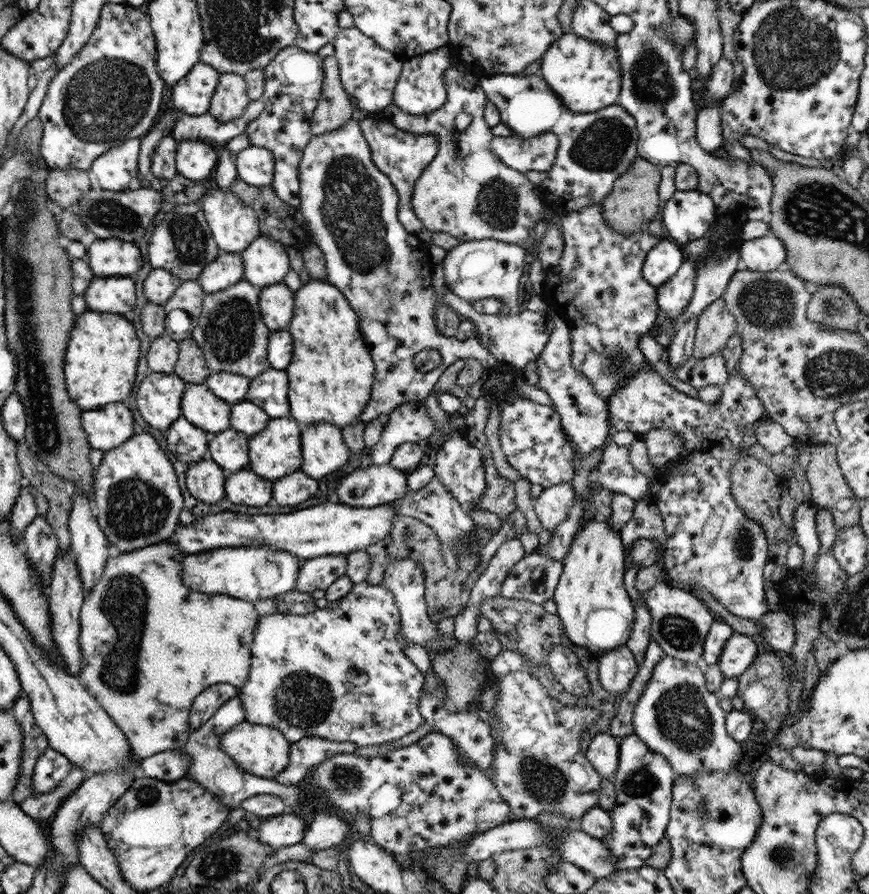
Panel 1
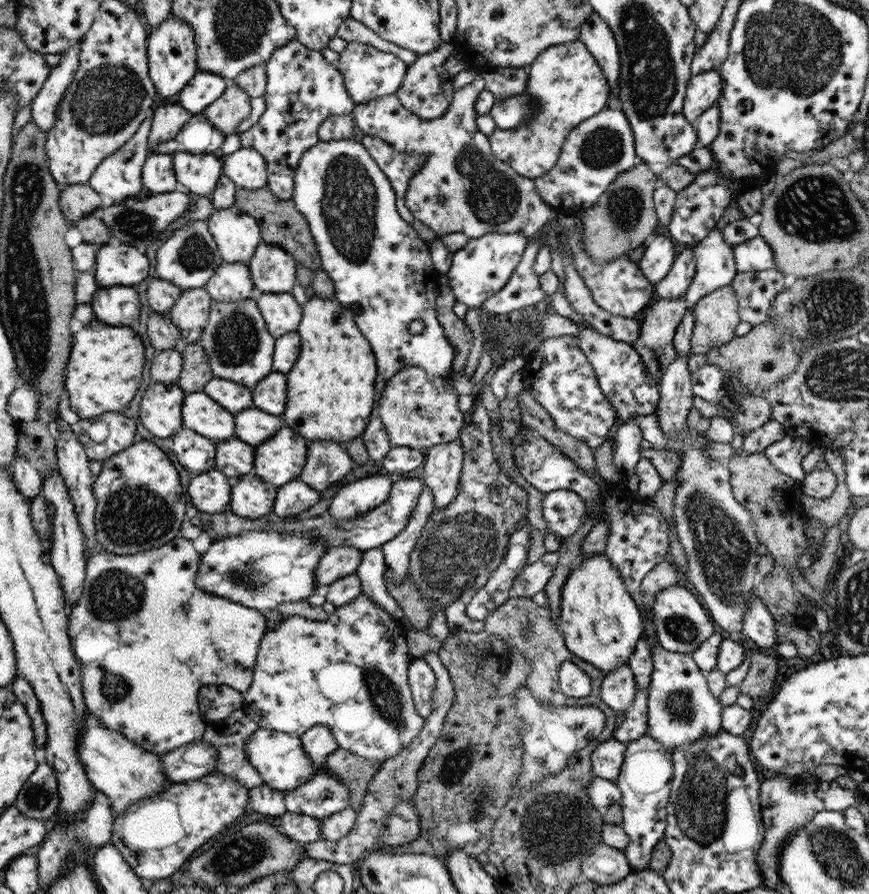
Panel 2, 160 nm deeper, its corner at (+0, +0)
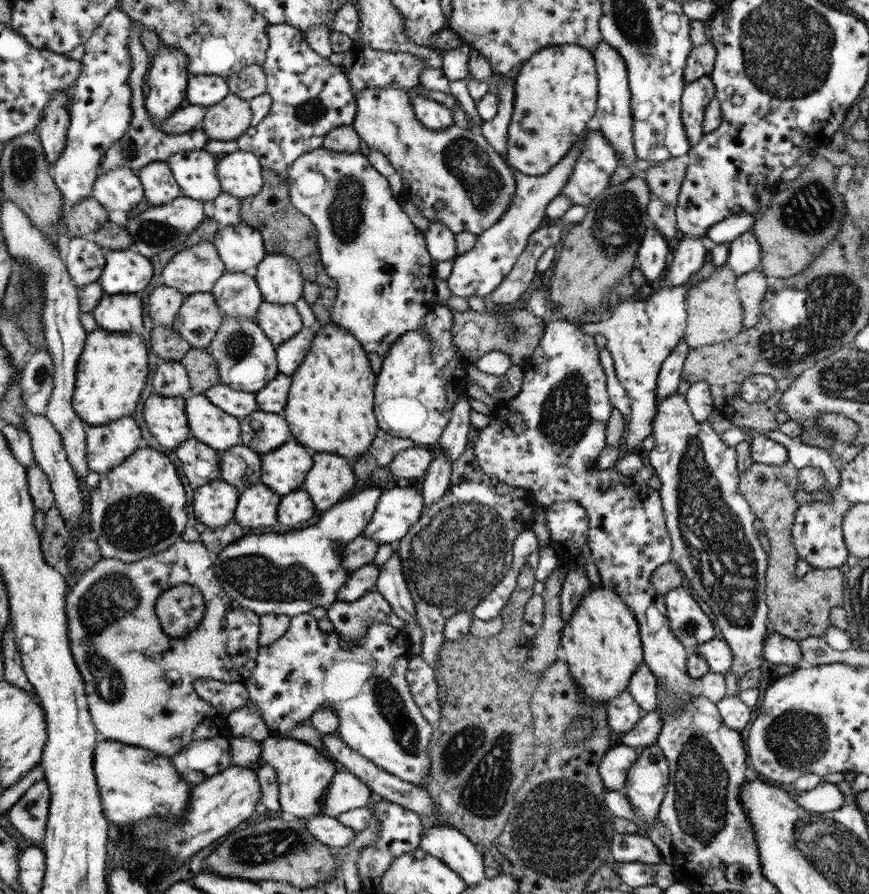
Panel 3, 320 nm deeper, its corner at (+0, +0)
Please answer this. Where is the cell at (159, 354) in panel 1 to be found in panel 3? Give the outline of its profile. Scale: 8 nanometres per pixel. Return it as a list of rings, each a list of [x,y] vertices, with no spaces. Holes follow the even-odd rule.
[[[160,360],[154,378],[153,393],[162,397],[188,397],[189,378],[184,366],[178,361]]]

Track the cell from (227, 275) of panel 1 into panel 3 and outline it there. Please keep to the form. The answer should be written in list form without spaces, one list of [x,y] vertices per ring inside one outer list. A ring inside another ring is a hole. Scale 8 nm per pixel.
[[[225,271],[211,293],[218,301],[222,314],[227,316],[256,320],[259,308],[264,303],[262,290],[254,274],[246,272]]]

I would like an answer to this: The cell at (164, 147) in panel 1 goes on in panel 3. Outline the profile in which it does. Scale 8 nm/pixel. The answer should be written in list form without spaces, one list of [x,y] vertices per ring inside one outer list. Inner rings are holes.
[[[152,162],[137,172],[150,205],[168,204],[182,195],[182,189],[167,162]]]

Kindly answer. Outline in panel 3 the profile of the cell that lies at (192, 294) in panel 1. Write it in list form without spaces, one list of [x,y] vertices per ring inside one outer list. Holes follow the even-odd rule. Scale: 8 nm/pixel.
[[[198,292],[186,295],[172,327],[191,348],[208,349],[224,322],[215,296],[211,292]]]

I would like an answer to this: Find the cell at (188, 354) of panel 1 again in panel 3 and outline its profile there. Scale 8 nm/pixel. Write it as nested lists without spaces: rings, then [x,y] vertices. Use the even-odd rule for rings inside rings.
[[[192,347],[180,363],[189,378],[188,396],[205,394],[208,389],[219,384],[218,367],[208,349]]]

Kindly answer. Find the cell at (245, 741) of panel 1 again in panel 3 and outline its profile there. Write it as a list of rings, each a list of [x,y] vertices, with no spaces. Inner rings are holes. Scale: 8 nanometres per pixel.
[[[277,733],[271,734],[259,744],[262,760],[276,769],[281,810],[293,814],[296,819],[311,818],[321,814],[323,800],[327,796],[331,781],[341,769],[339,765],[312,745],[295,738],[284,738]]]

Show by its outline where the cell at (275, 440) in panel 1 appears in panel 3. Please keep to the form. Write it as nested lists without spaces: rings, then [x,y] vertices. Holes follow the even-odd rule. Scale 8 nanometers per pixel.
[[[291,437],[278,448],[261,454],[261,483],[274,490],[282,498],[306,485],[307,472],[314,466],[314,456],[307,447]]]

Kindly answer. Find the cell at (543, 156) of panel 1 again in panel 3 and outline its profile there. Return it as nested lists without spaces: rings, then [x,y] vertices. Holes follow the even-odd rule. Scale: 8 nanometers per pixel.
[[[561,44],[535,52],[515,76],[507,163],[528,176],[546,174],[591,126],[597,94],[597,68],[591,51],[577,44]]]

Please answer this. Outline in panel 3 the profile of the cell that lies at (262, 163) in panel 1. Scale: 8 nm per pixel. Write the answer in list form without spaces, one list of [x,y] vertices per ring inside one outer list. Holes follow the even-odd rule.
[[[237,152],[218,158],[218,175],[222,191],[239,199],[254,196],[265,186],[261,161],[254,153]]]

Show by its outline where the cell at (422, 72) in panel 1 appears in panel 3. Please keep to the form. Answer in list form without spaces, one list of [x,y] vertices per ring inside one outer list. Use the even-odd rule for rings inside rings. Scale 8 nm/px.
[[[417,84],[407,91],[411,99],[411,106],[415,109],[418,119],[432,130],[447,130],[449,126],[453,126],[455,123],[452,119],[452,111],[443,104],[423,96],[419,92],[420,87],[424,86]]]

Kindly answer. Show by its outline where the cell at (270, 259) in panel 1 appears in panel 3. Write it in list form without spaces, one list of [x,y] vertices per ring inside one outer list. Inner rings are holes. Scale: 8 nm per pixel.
[[[268,254],[254,271],[264,301],[274,304],[294,304],[302,298],[302,276],[295,258]]]

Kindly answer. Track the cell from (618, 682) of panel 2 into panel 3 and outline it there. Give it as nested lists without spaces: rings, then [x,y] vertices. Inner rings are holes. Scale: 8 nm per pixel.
[[[628,690],[606,702],[607,721],[615,740],[630,732],[641,719],[641,706]]]

